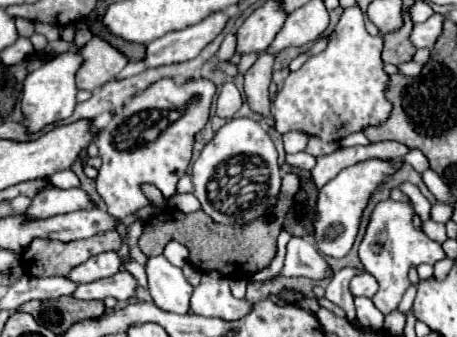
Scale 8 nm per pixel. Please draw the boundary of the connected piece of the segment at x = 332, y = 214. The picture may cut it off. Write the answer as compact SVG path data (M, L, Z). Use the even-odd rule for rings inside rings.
M366 160L360 164L354 164L346 170L342 170L334 180L330 180L326 186L320 188L318 194L318 218L314 222L314 236L316 236L316 244L318 250L326 256L332 258L342 258L350 252L356 236L358 236L358 228L360 228L360 220L362 220L362 212L370 202L370 196L378 190L378 186L392 176L394 172L398 172L404 166L402 160Z

